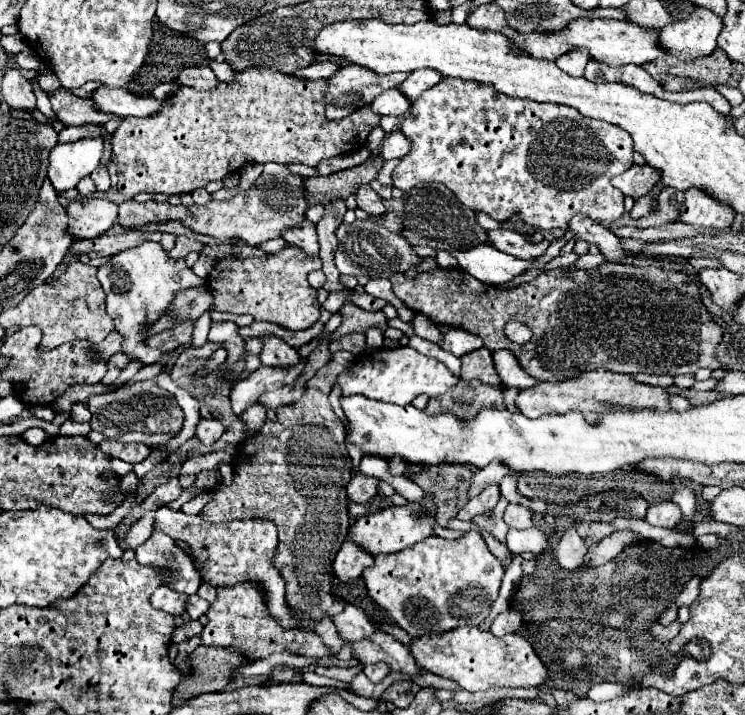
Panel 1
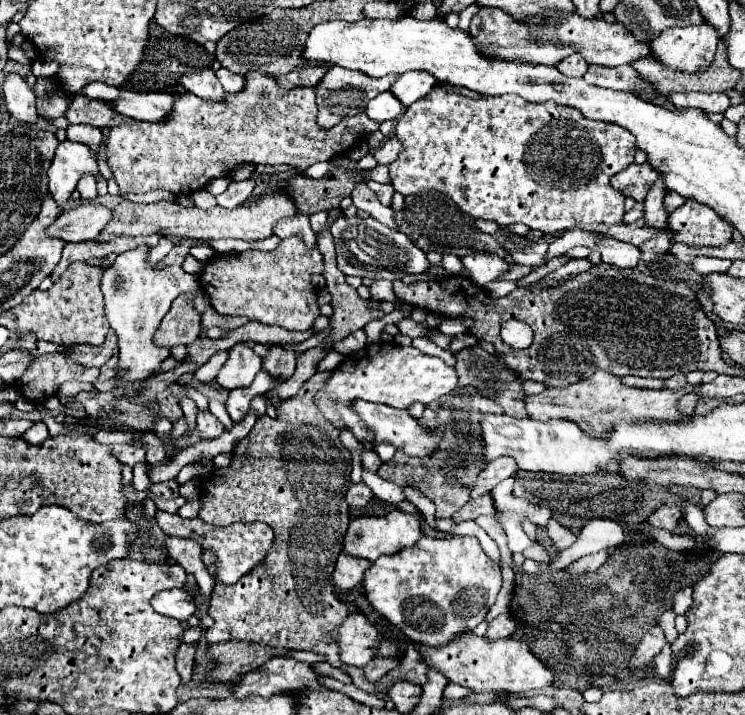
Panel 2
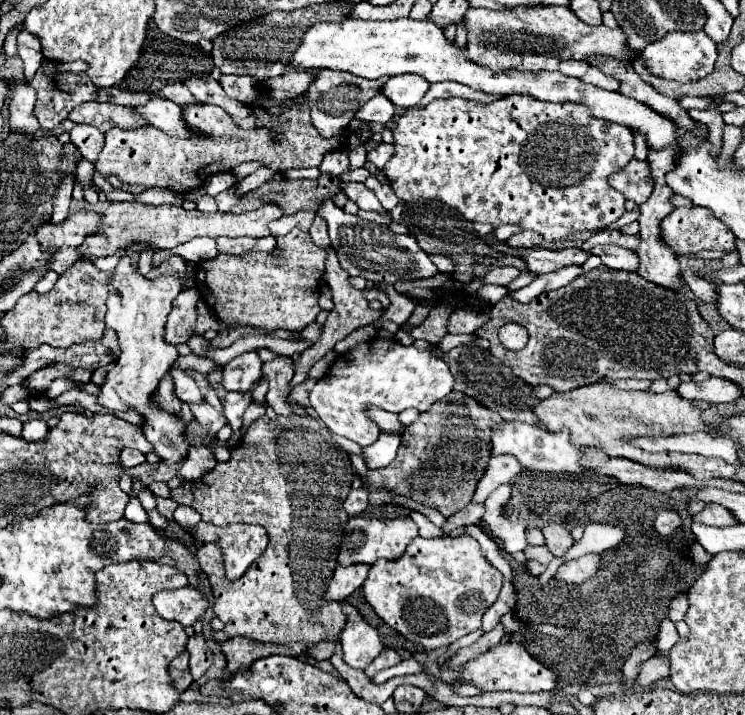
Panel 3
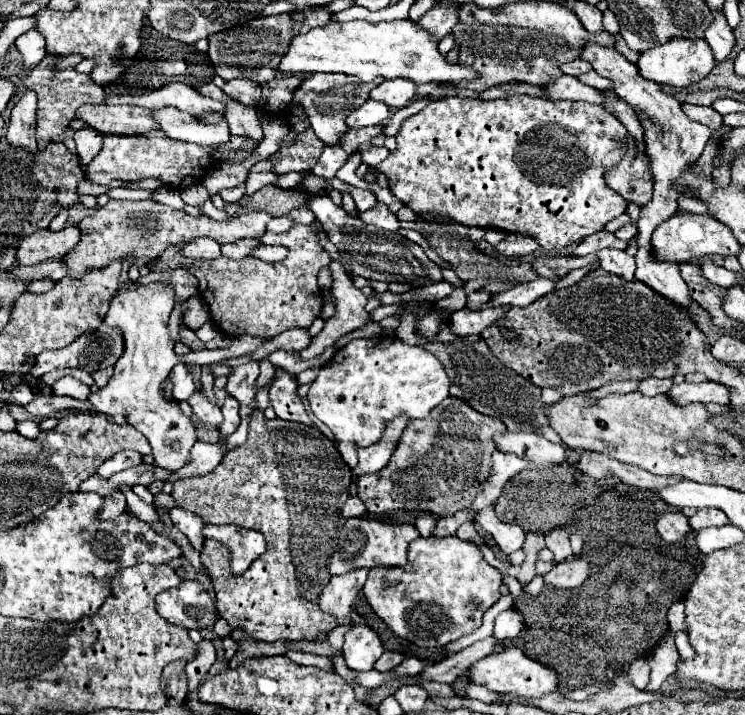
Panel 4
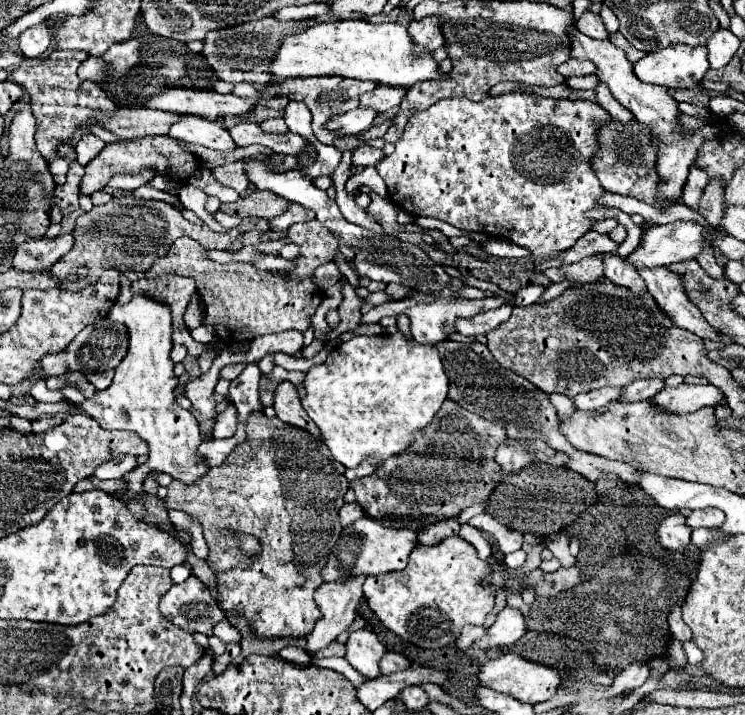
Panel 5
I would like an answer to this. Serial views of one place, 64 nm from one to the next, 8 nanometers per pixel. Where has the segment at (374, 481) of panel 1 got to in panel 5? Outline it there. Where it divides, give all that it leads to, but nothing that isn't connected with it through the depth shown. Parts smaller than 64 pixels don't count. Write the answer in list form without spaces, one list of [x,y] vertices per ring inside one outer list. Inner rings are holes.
[[[350,502],[350,504],[344,504],[340,508],[340,522],[342,522],[342,526],[348,526],[348,524],[352,524],[352,520],[358,520],[362,516],[364,516],[364,510],[360,508],[358,502]]]

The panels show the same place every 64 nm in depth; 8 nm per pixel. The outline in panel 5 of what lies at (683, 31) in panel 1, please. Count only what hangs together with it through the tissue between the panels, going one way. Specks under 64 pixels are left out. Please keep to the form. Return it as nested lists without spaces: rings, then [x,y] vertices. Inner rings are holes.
[[[674,44],[656,52],[648,52],[634,64],[634,72],[648,84],[660,84],[666,88],[690,88],[700,84],[710,70],[706,46]]]

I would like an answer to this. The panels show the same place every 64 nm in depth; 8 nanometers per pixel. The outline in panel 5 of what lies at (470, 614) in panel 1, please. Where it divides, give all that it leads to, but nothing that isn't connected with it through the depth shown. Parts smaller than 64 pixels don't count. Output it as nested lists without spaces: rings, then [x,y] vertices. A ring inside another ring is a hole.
[[[454,536],[434,546],[414,546],[404,570],[368,576],[364,598],[380,622],[402,640],[420,648],[444,648],[454,644],[466,624],[482,626],[486,614],[494,608],[494,586],[482,584],[488,572],[492,574],[492,568],[478,558],[476,548]]]

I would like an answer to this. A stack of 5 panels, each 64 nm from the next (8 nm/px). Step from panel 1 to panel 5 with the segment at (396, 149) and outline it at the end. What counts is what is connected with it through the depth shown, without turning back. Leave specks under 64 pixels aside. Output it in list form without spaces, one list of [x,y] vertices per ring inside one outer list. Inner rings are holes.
[[[360,144],[360,146],[354,150],[352,162],[354,162],[356,166],[376,166],[382,158],[384,158],[384,152],[382,152],[382,150],[370,148],[368,144]]]

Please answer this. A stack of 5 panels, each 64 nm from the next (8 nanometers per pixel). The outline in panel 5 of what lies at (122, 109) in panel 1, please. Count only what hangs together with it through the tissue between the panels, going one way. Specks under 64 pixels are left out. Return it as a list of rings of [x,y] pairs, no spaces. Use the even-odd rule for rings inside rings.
[[[180,114],[176,124],[170,126],[168,136],[188,142],[188,144],[200,144],[206,148],[230,152],[236,148],[236,144],[222,124],[224,124],[224,118],[218,118],[212,122],[212,120],[206,120],[200,116]]]

